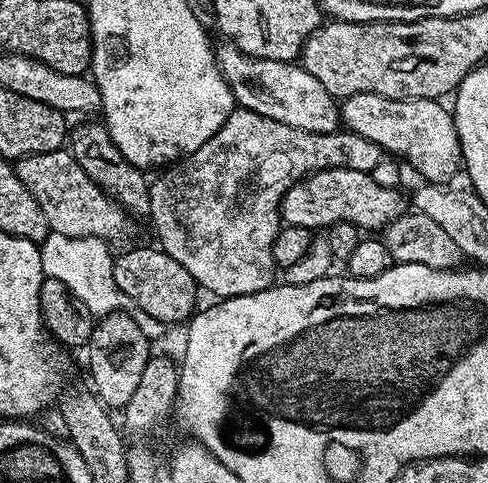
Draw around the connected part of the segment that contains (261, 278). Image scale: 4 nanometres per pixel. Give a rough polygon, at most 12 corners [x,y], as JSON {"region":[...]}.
{"region":[[237,107],[149,184],[156,242],[221,299],[274,286],[281,198],[383,152]]}

